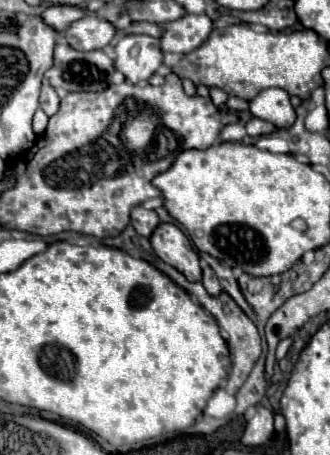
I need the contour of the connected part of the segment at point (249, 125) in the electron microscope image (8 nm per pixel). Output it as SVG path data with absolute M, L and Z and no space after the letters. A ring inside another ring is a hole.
M250 118L250 120L246 122L246 132L248 132L248 136L254 136L254 138L272 134L274 130L276 130L274 124L270 124L270 122L266 122L266 120L260 120L260 118Z

